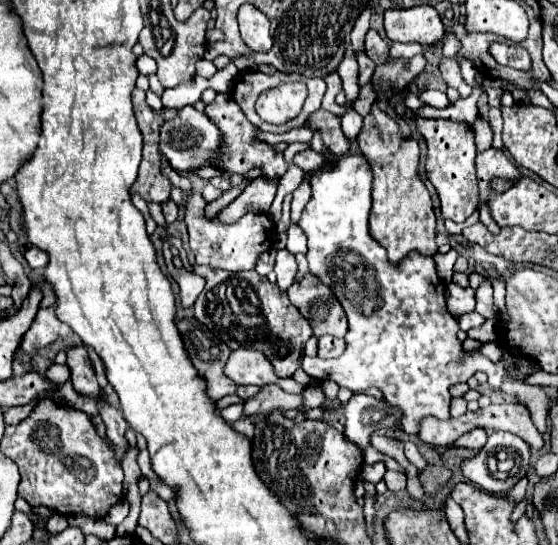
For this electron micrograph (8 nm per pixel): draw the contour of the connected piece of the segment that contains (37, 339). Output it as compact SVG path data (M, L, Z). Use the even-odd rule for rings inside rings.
M54 306L38 310L38 314L36 314L32 326L30 326L30 330L24 334L18 358L22 362L30 362L32 356L40 348L46 348L48 344L52 344L58 338L58 328L60 328L60 320L54 314Z

